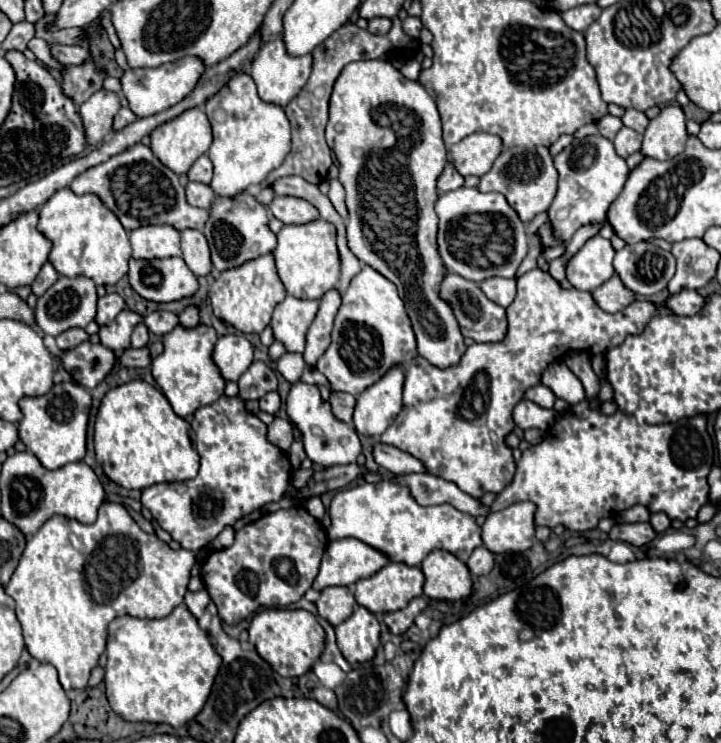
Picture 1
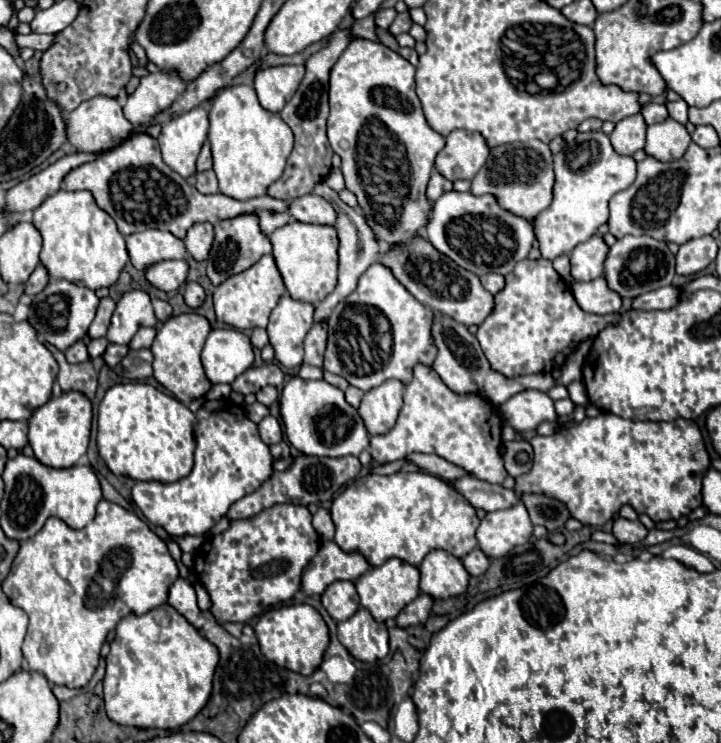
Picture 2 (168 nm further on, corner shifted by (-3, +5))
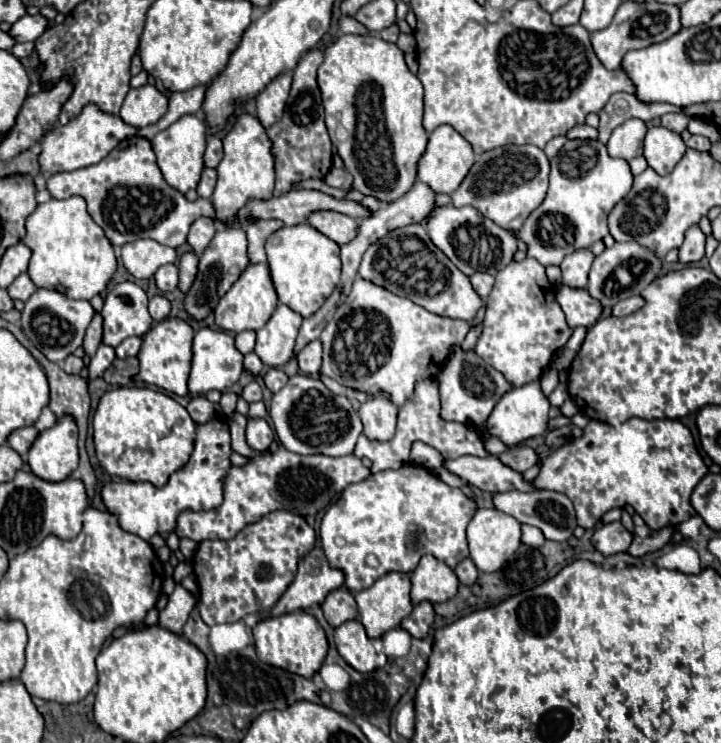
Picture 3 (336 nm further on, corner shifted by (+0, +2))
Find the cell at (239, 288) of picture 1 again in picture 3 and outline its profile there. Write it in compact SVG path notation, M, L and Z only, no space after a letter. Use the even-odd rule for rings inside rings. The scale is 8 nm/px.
M255 263L255 265L249 265L241 273L241 277L233 283L233 287L219 299L219 303L215 307L215 323L217 323L217 327L221 327L225 331L233 331L233 333L241 333L247 329L257 331L269 321L271 313L275 311L275 305L277 305L277 291L271 281L269 265Z

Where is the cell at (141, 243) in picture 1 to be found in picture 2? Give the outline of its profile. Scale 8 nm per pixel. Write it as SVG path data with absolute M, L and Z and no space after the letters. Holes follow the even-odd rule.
M148 230L136 232L126 238L126 248L130 262L136 270L144 270L162 260L182 260L186 258L184 242L170 232Z

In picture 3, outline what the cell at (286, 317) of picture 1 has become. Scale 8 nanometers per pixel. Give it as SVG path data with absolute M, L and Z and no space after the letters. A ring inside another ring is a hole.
M279 303L271 319L263 329L257 331L255 353L269 367L283 367L295 357L295 339L303 317Z

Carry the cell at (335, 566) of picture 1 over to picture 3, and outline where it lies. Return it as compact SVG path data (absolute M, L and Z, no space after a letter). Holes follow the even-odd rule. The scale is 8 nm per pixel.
M317 545L301 559L293 583L275 605L275 615L303 611L315 603L323 603L325 595L333 589L339 589L343 581L345 575L341 575L341 571L335 567L329 567L325 553Z

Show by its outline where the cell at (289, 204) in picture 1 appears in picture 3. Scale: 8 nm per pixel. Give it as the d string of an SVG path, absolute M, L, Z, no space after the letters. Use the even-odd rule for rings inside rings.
M313 211L313 215L309 215L307 221L309 225L313 225L317 231L321 231L323 235L327 235L339 245L349 243L357 231L355 219L335 213L335 211Z

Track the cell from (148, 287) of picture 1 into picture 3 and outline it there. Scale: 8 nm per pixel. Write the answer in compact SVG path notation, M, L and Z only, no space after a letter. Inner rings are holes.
M163 265L155 273L155 283L161 291L173 291L179 281L179 269L177 265Z

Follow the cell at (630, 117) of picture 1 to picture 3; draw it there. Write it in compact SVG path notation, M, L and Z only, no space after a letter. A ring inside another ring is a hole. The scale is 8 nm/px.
M667 113L661 117L661 125L671 131L677 131L677 133L681 133L687 127L687 121L689 121L689 117L683 113Z

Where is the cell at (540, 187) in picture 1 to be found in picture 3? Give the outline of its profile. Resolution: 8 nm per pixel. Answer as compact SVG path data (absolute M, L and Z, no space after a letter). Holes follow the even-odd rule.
M535 145L523 147L497 147L477 157L471 171L451 195L455 207L473 205L485 217L495 221L499 227L509 231L519 231L523 221L541 205L547 193L549 159L543 149Z

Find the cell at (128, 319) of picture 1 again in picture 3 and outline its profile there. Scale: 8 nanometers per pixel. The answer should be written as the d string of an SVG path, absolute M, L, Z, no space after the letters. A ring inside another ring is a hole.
M131 281L119 283L109 291L101 315L103 343L109 347L117 347L121 341L133 335L143 337L153 325L153 319L147 311L147 295Z

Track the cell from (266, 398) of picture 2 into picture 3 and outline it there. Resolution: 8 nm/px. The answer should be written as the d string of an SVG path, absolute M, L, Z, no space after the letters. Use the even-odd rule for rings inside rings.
M249 383L243 391L241 391L241 397L247 401L247 403L253 403L253 401L261 401L263 399L263 391L257 383Z

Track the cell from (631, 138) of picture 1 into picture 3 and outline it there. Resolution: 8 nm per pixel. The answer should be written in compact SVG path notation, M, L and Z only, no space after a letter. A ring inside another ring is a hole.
M627 119L617 129L613 129L607 141L609 155L625 161L631 161L633 157L641 155L645 133L647 133L647 125L641 119Z

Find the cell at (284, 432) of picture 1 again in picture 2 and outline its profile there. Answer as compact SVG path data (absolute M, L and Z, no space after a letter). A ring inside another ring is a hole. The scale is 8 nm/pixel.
M266 416L260 424L258 424L258 434L262 438L264 444L278 444L282 440L282 428L280 422L274 416Z

